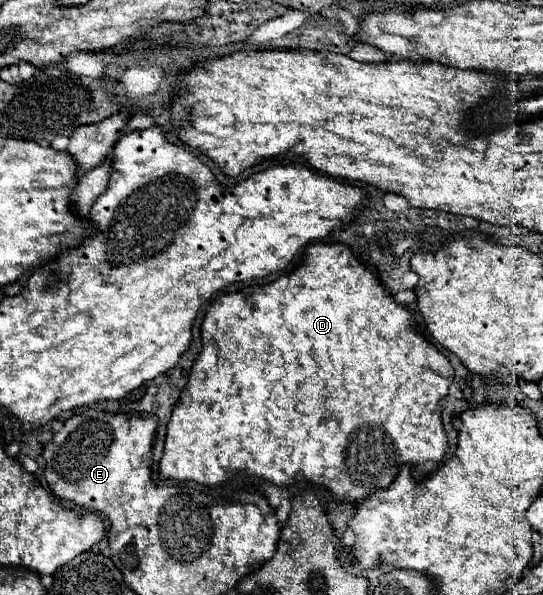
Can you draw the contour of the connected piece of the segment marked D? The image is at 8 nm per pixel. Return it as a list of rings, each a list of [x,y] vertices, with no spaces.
[[[314,243],[306,249],[304,261],[292,273],[286,273],[262,287],[246,287],[238,293],[220,295],[204,315],[202,333],[204,347],[192,365],[190,381],[184,387],[168,421],[164,455],[160,459],[160,475],[164,479],[190,479],[214,487],[230,477],[228,471],[248,471],[250,475],[260,475],[278,487],[288,487],[294,485],[296,479],[304,479],[324,485],[338,499],[362,501],[370,493],[386,489],[400,471],[400,465],[412,465],[415,479],[420,480],[430,471],[430,461],[443,461],[448,451],[448,441],[440,413],[448,395],[448,387],[454,381],[454,371],[448,359],[416,331],[414,313],[406,305],[394,301],[394,297],[380,285],[380,281],[354,257],[348,245]]]

